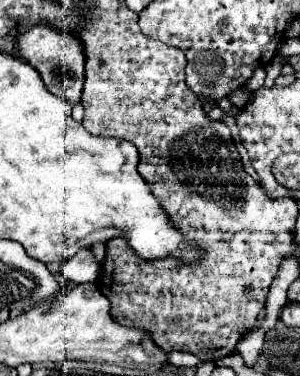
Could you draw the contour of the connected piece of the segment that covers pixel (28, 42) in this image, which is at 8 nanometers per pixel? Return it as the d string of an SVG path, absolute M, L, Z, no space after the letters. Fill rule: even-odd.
M35 25L29 31L21 33L17 39L19 47L19 59L29 61L31 67L37 69L41 75L45 87L65 99L69 105L77 105L81 99L83 91L83 67L85 67L85 55L83 55L83 45L77 43L77 39L67 39L59 29L53 29L49 25Z

